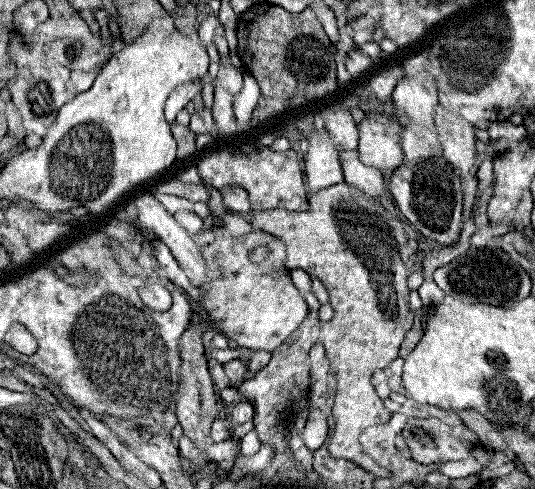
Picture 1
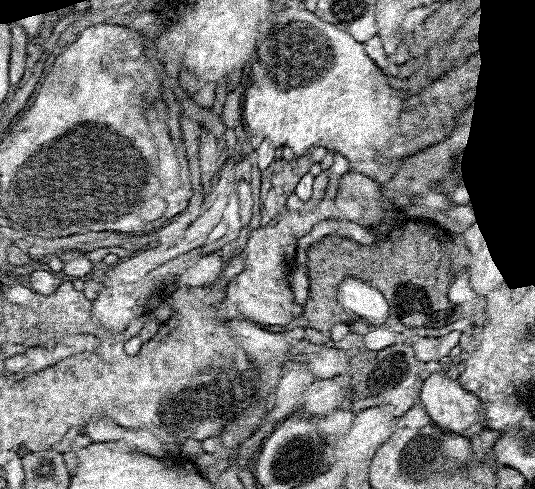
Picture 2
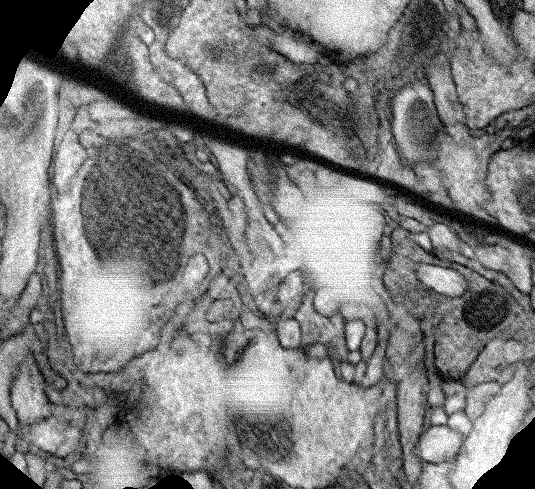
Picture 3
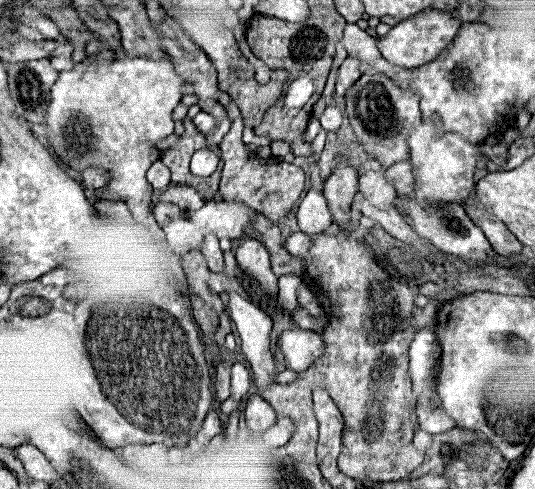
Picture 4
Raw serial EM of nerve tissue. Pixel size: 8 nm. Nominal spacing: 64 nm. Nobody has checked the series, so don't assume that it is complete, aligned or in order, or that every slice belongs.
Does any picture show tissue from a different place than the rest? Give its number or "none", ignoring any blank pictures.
none

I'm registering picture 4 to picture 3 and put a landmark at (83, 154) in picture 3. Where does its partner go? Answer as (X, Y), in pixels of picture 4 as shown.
(162, 448)

